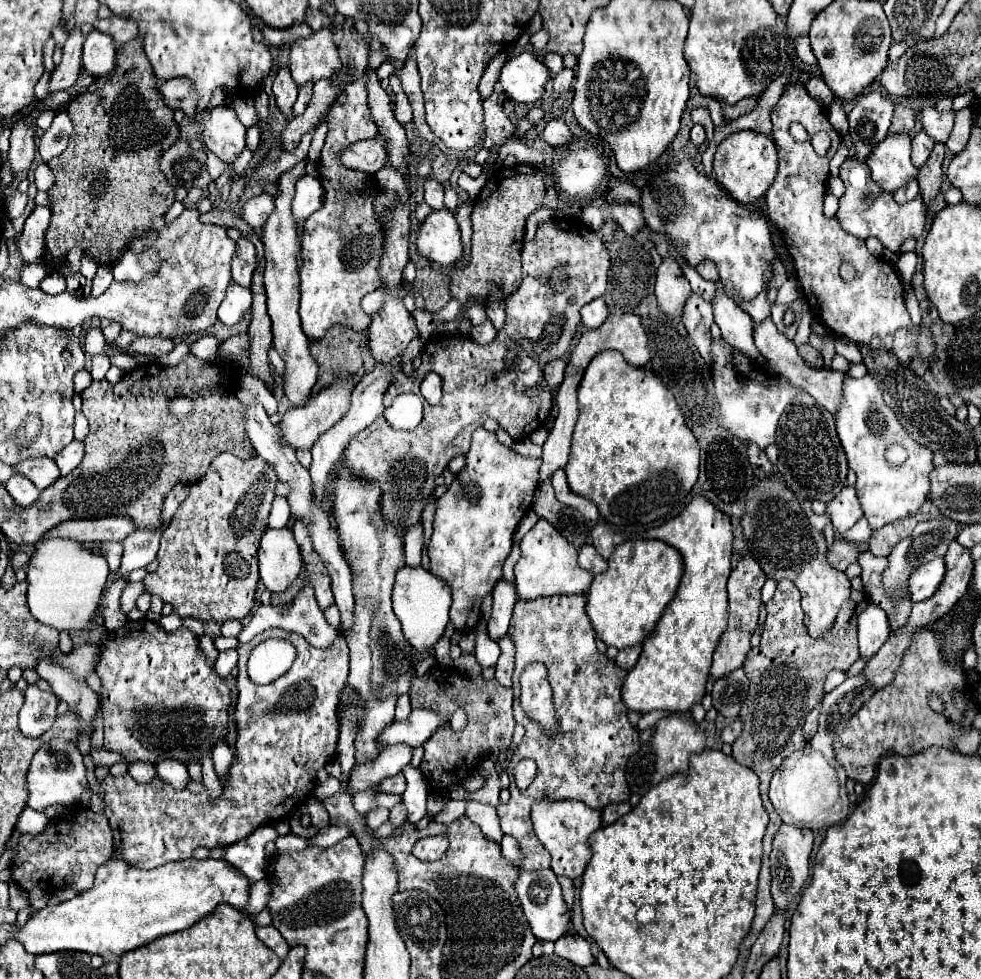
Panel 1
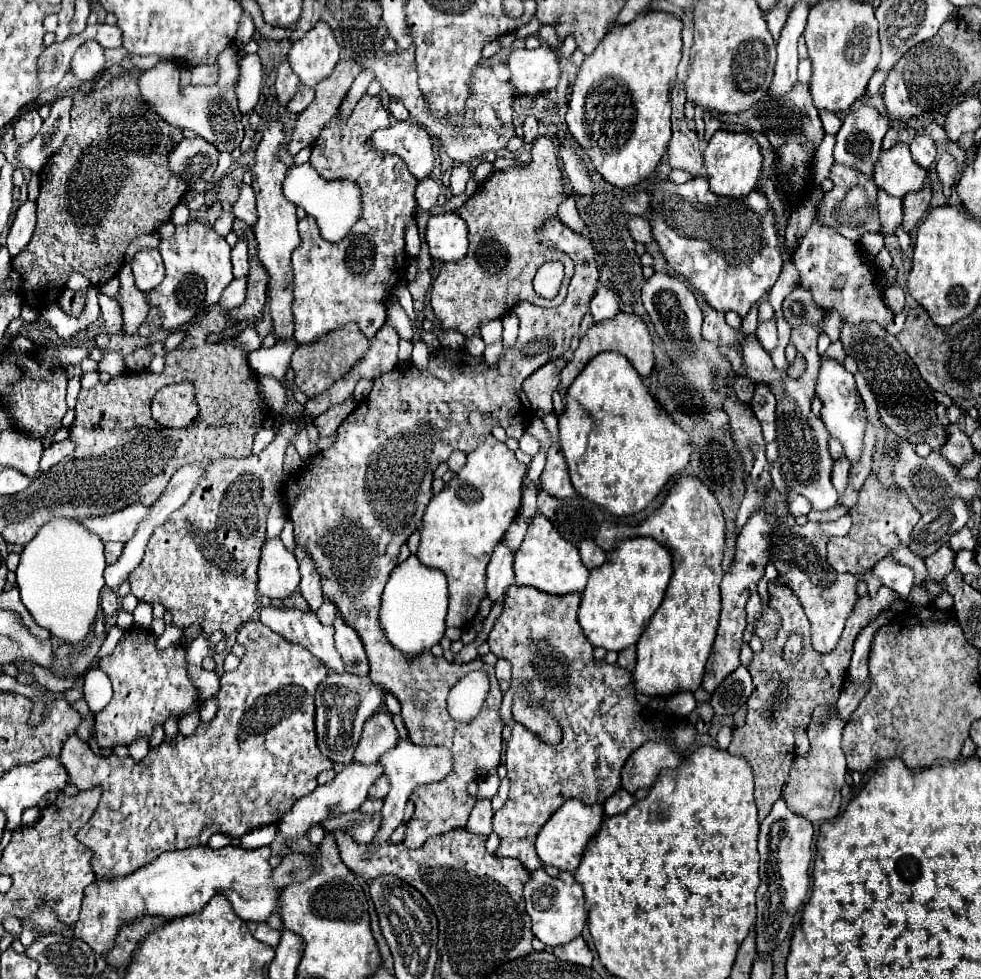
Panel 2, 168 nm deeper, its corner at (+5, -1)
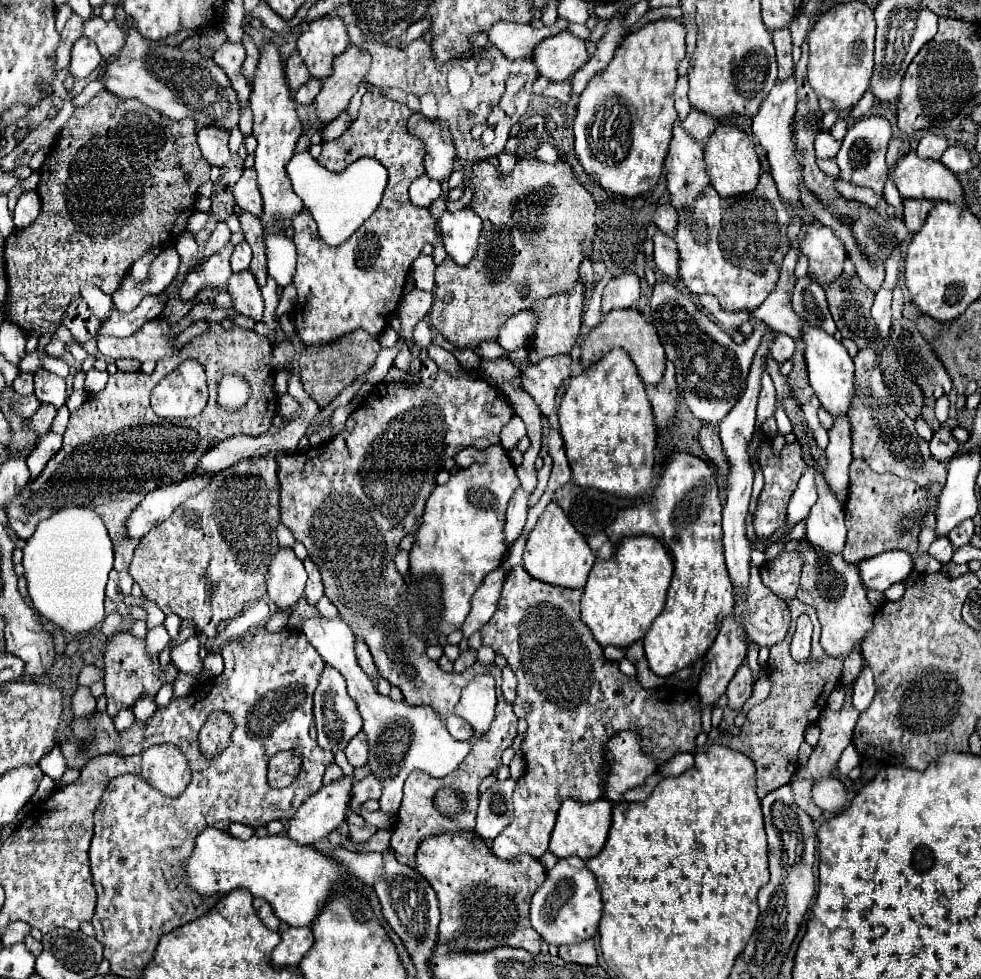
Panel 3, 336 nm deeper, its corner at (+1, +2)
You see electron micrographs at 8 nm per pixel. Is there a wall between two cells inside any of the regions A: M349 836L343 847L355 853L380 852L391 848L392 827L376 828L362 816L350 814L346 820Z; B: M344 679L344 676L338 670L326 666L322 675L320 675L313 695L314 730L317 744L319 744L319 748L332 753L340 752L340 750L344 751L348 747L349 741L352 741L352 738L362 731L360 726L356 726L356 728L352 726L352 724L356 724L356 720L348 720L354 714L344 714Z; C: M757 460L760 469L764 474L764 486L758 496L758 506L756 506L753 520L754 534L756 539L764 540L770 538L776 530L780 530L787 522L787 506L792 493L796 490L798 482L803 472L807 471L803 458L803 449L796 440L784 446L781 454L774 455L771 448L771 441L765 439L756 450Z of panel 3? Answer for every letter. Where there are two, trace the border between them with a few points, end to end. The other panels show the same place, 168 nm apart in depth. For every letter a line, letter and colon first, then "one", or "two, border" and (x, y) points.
A: two, border (379, 829), (364, 842), (354, 842), (348, 839)
B: one
C: one

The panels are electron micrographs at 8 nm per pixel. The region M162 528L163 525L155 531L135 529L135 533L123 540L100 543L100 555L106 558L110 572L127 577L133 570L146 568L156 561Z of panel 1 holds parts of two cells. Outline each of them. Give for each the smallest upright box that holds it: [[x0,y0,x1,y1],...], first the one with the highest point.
[[118,525,163,577],[99,541,123,573]]

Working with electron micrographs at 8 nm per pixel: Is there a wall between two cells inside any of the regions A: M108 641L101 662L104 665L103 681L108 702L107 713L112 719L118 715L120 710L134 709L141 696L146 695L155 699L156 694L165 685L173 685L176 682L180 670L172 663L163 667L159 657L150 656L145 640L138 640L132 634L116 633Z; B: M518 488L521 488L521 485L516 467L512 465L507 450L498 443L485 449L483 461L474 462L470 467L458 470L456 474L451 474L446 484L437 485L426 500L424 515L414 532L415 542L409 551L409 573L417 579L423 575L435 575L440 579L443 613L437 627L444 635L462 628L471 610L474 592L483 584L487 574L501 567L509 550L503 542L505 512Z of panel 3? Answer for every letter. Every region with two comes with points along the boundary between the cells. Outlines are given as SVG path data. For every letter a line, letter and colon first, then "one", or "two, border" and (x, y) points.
A: one
B: one

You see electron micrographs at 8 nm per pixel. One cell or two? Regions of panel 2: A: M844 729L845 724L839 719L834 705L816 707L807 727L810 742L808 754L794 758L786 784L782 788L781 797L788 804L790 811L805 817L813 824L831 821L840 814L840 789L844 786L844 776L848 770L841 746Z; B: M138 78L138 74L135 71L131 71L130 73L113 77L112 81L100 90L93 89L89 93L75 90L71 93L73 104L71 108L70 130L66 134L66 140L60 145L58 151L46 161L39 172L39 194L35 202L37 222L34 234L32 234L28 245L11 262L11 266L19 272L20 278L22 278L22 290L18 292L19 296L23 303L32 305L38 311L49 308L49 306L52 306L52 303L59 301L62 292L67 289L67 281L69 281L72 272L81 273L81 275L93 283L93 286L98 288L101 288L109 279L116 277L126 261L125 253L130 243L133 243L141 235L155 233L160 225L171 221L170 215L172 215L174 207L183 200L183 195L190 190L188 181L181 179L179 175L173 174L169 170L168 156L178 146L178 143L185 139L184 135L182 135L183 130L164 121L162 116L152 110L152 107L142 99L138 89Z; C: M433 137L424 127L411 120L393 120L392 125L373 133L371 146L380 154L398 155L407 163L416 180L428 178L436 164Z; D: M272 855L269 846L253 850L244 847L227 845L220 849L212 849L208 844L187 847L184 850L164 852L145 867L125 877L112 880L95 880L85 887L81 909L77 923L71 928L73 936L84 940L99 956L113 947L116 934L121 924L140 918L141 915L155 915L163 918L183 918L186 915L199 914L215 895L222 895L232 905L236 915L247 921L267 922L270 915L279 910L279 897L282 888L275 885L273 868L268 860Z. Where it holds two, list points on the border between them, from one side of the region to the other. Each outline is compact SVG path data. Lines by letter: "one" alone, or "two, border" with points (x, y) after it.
A: one
B: one
C: one
D: one

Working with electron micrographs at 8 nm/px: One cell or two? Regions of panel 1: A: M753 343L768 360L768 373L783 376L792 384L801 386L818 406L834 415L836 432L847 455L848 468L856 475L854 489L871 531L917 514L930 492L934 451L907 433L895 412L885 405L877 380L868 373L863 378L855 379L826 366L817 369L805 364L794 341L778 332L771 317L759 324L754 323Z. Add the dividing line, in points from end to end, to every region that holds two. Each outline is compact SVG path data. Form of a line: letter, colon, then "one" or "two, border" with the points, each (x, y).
A: two, border (846, 376), (842, 382), (841, 401), (835, 415)

